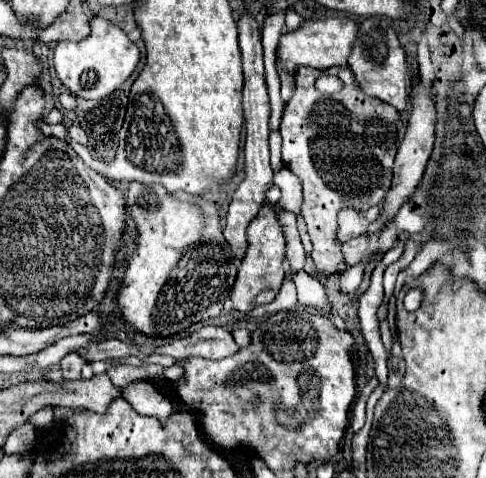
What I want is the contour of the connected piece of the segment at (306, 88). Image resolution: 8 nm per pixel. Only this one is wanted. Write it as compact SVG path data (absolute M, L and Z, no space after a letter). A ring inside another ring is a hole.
M299 67L295 73L295 93L285 105L281 119L283 163L303 181L301 213L313 243L313 262L326 277L343 267L341 249L335 243L335 221L341 209L369 209L379 205L391 185L393 159L405 137L401 115L395 107L367 97L357 85L349 67L329 67L325 71ZM321 75L339 77L345 87L329 99L319 99L315 81ZM347 193L361 193L349 197Z

